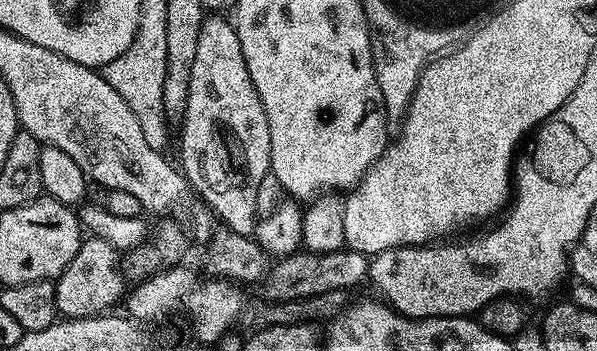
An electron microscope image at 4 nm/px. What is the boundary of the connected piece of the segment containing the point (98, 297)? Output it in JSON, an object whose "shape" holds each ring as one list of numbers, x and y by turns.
{"shape":[[88,237,81,242,78,253,66,265,62,274,57,275,56,310,64,319,91,319,93,315,111,312,116,302,126,295,126,276,122,270,122,255,109,242]]}

